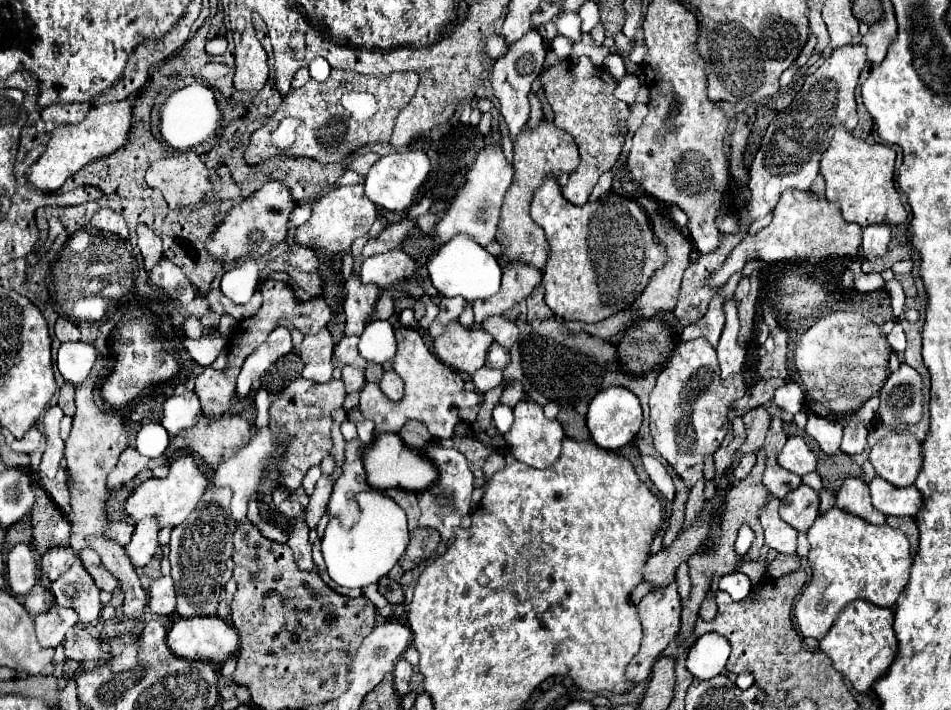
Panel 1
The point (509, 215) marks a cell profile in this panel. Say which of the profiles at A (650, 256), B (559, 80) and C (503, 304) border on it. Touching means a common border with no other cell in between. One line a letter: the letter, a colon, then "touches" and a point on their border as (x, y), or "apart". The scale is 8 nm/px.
A: touches (537, 223)
B: touches (574, 141)
C: touches (525, 264)

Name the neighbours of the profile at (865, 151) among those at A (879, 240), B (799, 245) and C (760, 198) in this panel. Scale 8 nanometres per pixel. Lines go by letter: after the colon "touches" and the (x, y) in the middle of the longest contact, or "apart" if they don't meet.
A: touches (876, 224)
B: touches (841, 213)
C: touches (829, 142)

